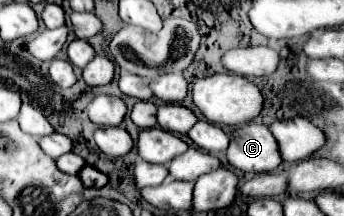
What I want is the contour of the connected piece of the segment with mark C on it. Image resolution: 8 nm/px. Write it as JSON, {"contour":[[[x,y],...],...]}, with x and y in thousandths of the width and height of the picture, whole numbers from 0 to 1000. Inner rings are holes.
{"contour":[[[718,569],[666,625],[666,681],[654,699],[660,745],[695,792],[770,801],[794,792],[817,755],[805,653],[776,579]]]}

